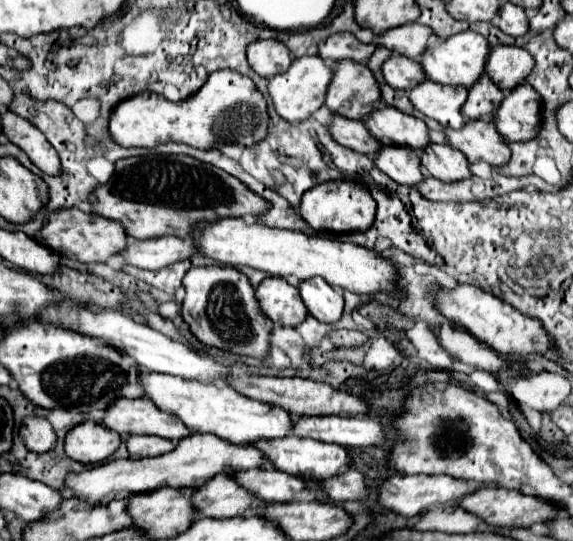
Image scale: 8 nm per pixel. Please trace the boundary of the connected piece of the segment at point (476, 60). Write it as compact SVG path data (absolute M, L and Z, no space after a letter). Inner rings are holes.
M467 30L467 32L459 32L445 40L435 40L435 44L429 44L429 50L419 58L419 62L421 62L427 78L431 78L433 82L471 88L485 74L485 64L487 64L489 52L491 52L491 44L487 42L487 38Z

